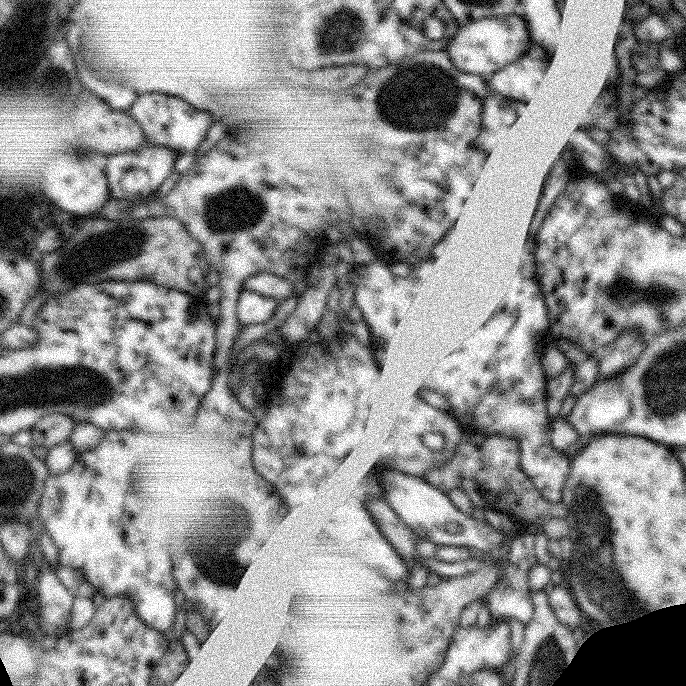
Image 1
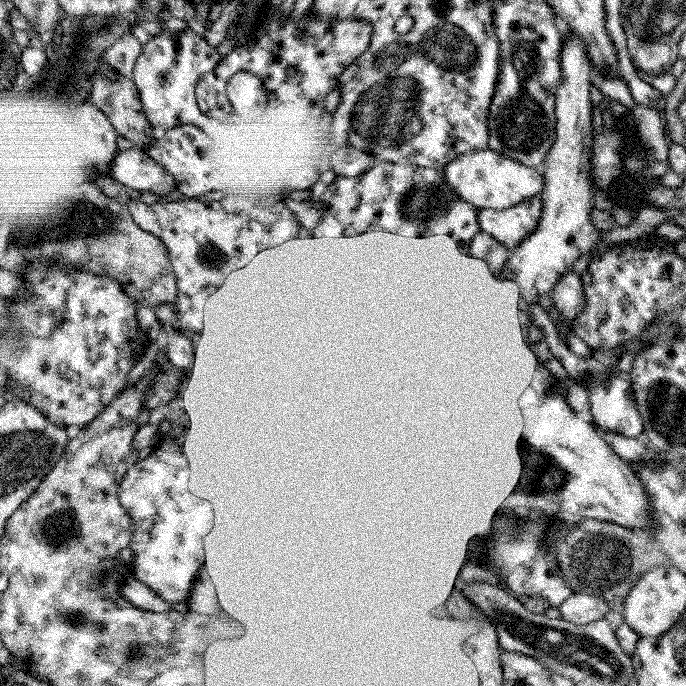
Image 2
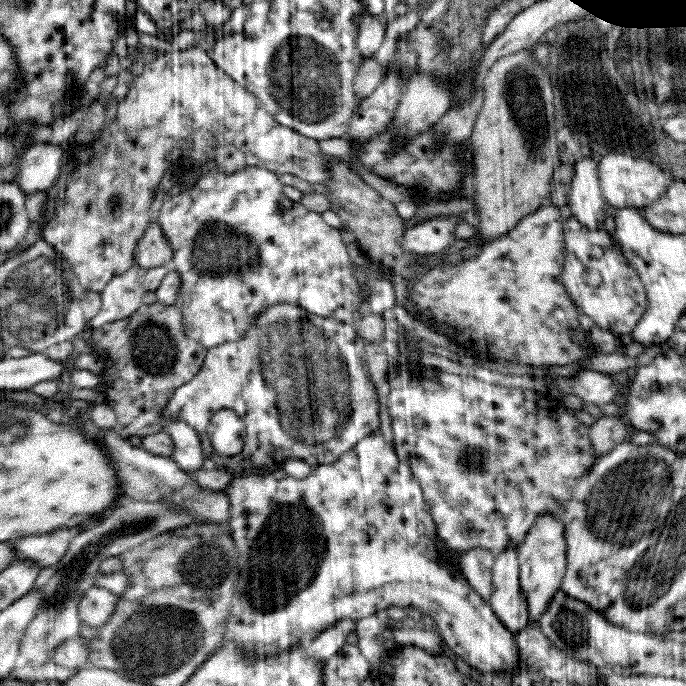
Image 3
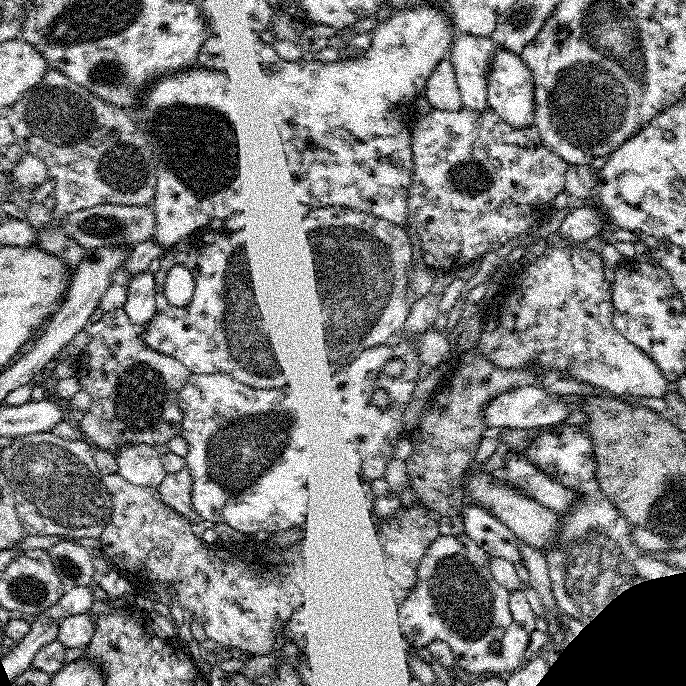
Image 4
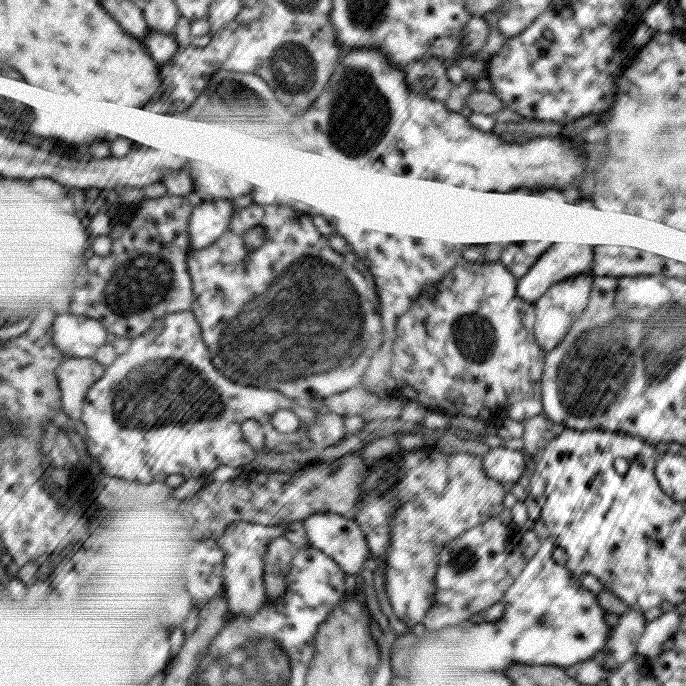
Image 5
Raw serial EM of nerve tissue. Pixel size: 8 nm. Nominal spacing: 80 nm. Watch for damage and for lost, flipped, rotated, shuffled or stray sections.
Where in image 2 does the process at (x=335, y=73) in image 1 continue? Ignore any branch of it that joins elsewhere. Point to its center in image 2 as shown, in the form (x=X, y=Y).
(x=347, y=161)

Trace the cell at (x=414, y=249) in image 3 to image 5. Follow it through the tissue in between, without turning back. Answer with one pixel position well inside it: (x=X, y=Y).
(x=337, y=535)

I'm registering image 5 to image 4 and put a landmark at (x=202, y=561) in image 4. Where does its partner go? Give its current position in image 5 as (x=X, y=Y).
(x=43, y=436)

